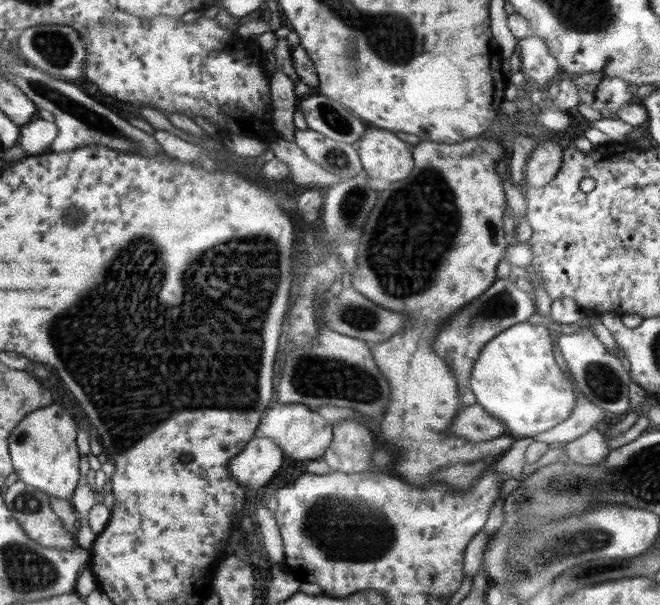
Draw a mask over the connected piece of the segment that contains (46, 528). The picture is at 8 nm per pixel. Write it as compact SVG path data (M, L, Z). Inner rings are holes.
M18 480L15 484L12 484L4 494L4 503L12 517L17 520L17 523L22 527L25 534L34 540L37 544L47 548L54 548L60 550L76 550L78 548L78 542L76 538L72 538L63 522L52 512L49 504L49 496L40 492L36 488L25 484Z

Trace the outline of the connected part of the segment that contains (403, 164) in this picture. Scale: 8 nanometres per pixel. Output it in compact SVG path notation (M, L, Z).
M368 126L355 147L369 177L393 183L406 178L415 168L413 148L408 140L404 142L392 132Z

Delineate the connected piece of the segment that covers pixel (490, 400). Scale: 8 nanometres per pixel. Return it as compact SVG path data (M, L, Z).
M519 322L494 336L485 344L480 356L474 361L470 373L470 388L475 394L477 403L481 404L489 415L507 424L507 436L527 438L532 441L533 436L554 428L566 420L574 410L577 398L573 384L560 370L554 353L547 327L540 323L533 325L529 322Z

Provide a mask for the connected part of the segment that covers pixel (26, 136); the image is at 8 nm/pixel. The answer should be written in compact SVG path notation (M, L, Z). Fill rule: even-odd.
M34 118L19 128L19 134L18 144L26 150L28 156L28 154L40 154L44 150L49 150L49 146L58 135L58 128L53 120Z

